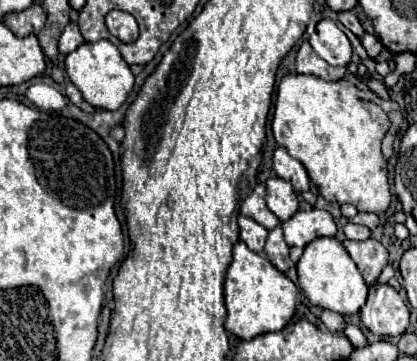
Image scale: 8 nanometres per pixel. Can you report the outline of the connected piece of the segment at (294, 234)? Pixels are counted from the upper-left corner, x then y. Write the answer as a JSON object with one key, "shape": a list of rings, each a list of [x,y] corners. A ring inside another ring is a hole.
{"shape":[[[300,210],[290,220],[282,222],[284,238],[288,246],[300,246],[304,248],[312,240],[320,236],[336,236],[338,228],[334,218],[326,210]]]}

